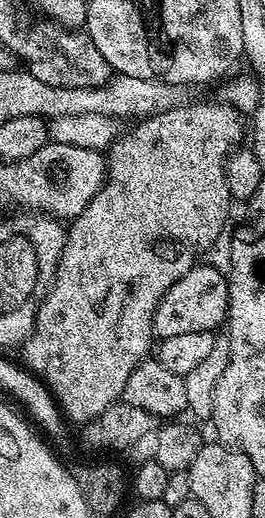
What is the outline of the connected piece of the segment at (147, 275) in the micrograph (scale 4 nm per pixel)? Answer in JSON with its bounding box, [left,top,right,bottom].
[21,103,244,423]

